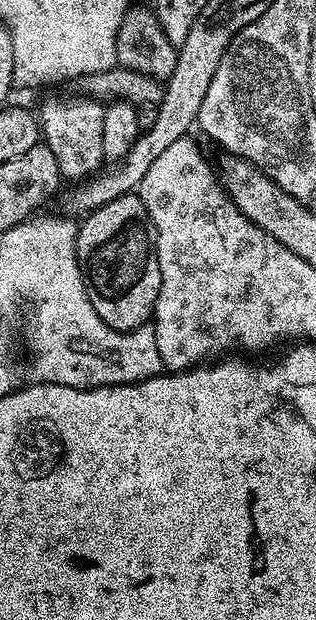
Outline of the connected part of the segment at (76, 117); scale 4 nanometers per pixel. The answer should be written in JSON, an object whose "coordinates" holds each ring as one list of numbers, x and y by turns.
{"coordinates":[[74,99,75,101,51,101,41,112,41,137,51,151,53,159,57,159,59,176,64,182,86,182,96,176,104,168,104,135,105,108,100,102,90,99]]}

